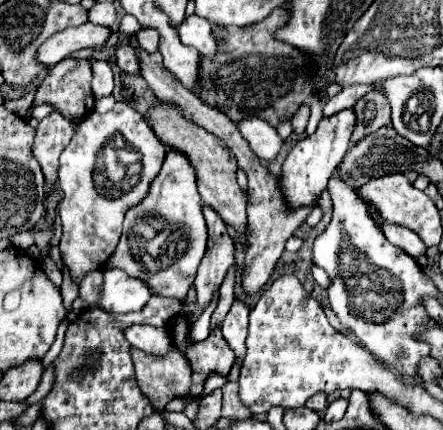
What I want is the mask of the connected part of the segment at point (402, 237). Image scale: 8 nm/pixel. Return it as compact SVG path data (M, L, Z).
M368 209L368 211L370 211L370 215L374 217L374 221L380 225L380 229L382 229L384 235L386 235L386 239L388 239L392 245L404 249L404 251L406 251L410 257L414 257L414 259L426 255L426 245L424 245L424 241L420 241L420 237L418 237L416 233L412 233L410 229L398 227L398 225L382 225L382 223L378 221L378 217L376 217L376 213L372 213L372 209Z

